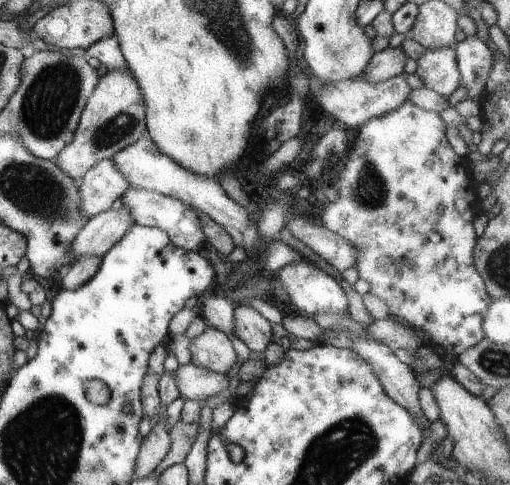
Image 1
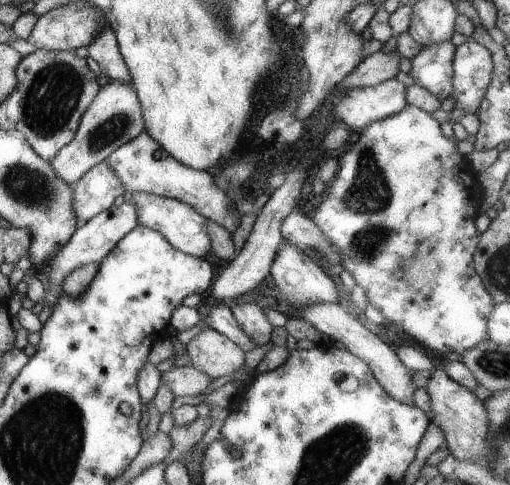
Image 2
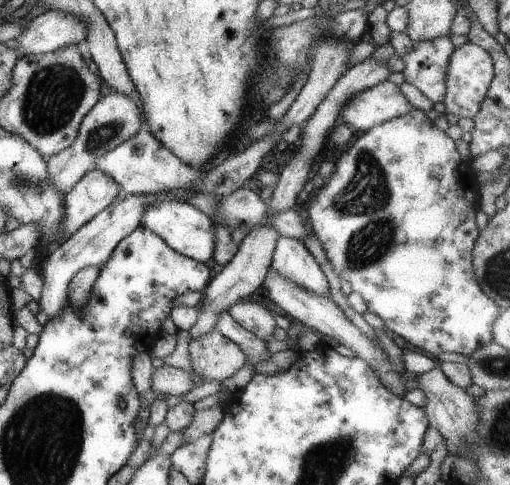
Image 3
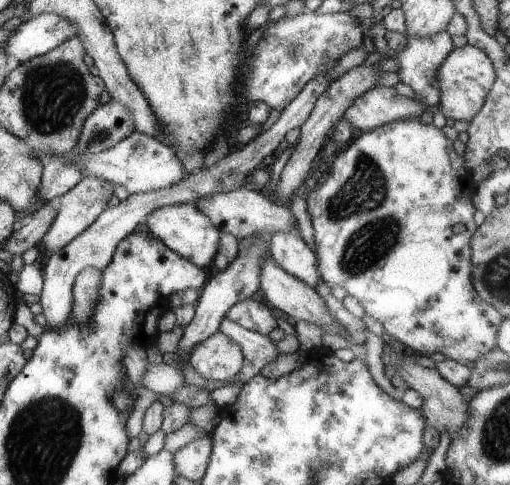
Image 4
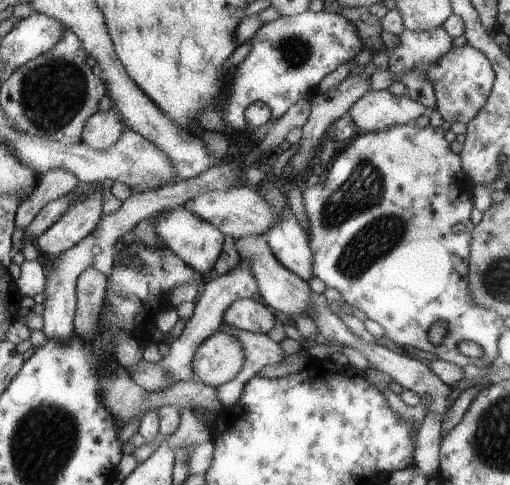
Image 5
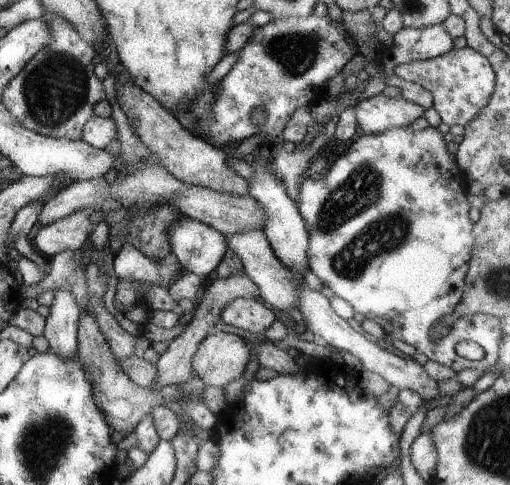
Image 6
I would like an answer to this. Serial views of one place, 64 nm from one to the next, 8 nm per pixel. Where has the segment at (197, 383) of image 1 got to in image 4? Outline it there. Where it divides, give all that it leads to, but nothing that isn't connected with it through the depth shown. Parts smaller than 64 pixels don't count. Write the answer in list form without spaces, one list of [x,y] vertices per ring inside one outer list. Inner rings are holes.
[[[166,363],[148,365],[143,379],[143,386],[158,394],[168,397],[185,385],[183,372]]]

